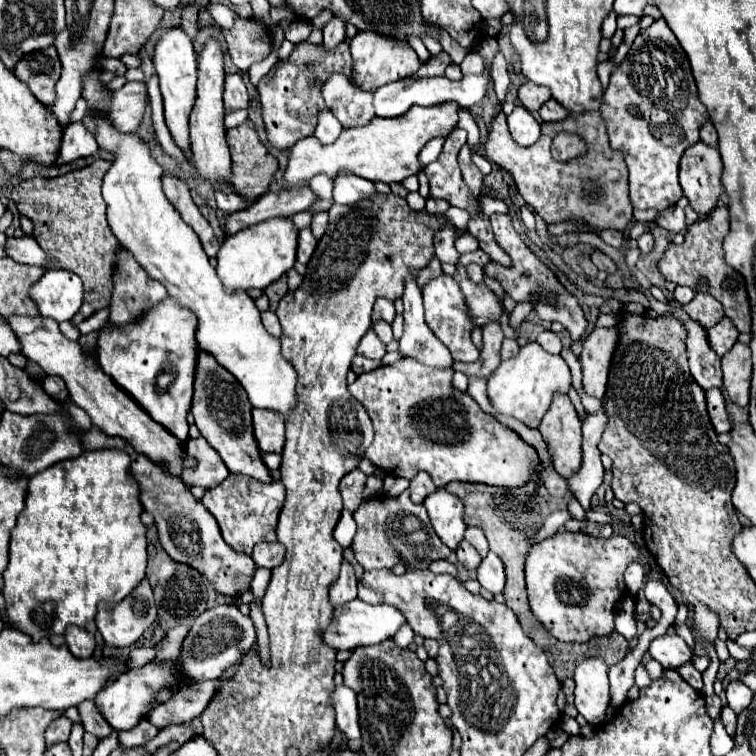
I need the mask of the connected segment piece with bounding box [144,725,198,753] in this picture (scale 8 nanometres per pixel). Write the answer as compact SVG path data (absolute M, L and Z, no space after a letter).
M170 725L170 727L164 727L152 741L148 741L144 747L150 751L150 753L154 753L160 745L166 745L166 743L170 743L170 741L178 741L180 745L182 743L186 743L188 739L192 739L192 737L196 737L198 733L194 731L194 727L188 727L188 725Z

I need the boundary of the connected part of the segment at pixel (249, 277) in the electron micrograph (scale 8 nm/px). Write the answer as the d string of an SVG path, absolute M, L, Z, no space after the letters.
M268 219L254 227L246 227L238 235L224 239L218 251L218 277L228 291L234 289L266 289L270 283L278 281L286 271L294 267L298 245L298 229L292 219Z

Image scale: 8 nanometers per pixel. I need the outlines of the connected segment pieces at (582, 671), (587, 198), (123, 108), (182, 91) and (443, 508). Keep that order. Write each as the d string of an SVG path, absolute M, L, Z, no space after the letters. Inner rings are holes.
M596 657L584 659L574 671L574 681L576 681L574 705L578 713L590 725L600 725L606 717L606 707L610 703L608 665Z
M598 111L570 115L564 121L556 123L542 123L542 135L530 147L522 147L510 137L506 115L498 113L490 123L486 157L514 177L522 199L546 223L576 221L584 223L590 233L598 233L602 229L624 231L632 223L632 203L628 197L628 169L622 153L610 149L606 125ZM560 131L580 135L588 145L588 153L568 163L554 161L550 155L550 143Z
M128 81L120 91L112 95L112 109L110 109L110 121L118 131L136 131L142 123L144 111L146 111L146 85Z
M170 27L154 49L154 67L160 77L160 91L164 97L164 117L172 133L174 143L180 147L184 157L190 161L190 133L188 117L196 101L196 55L190 37L180 27Z
M438 489L436 493L424 499L424 507L428 511L428 517L436 535L442 539L446 547L454 551L466 531L464 513L462 513L464 507L460 499L448 493L446 489Z

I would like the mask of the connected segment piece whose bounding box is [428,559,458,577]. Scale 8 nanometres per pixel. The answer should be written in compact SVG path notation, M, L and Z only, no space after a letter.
M438 559L438 561L434 561L434 563L432 563L428 569L430 569L430 571L434 571L434 573L450 573L450 575L458 577L456 565L452 565L450 561L444 561L444 559Z

